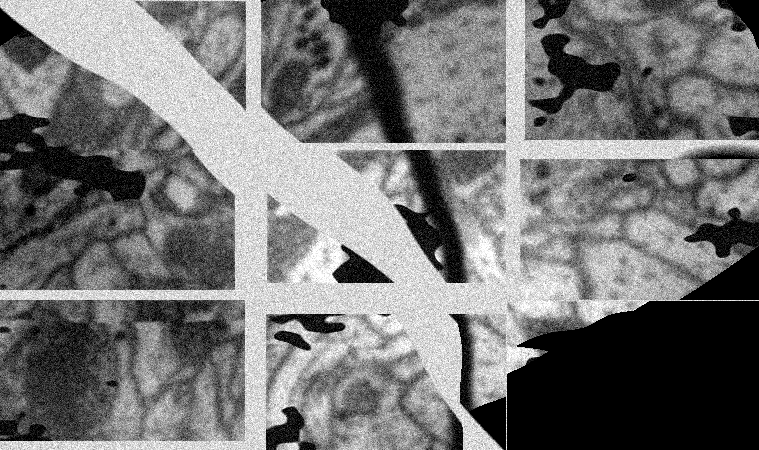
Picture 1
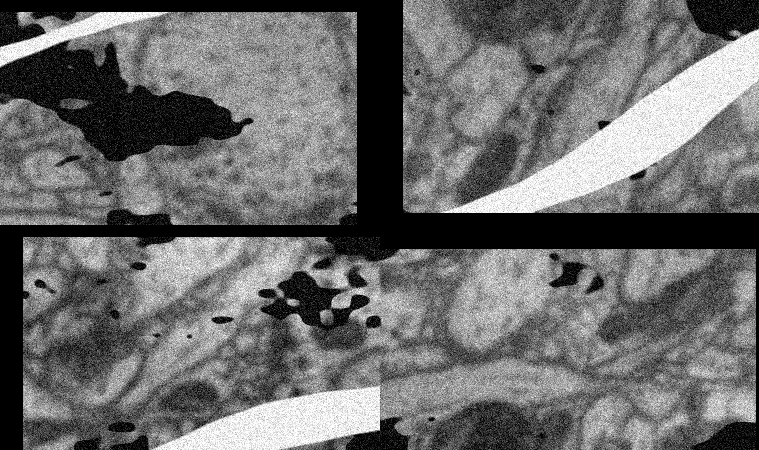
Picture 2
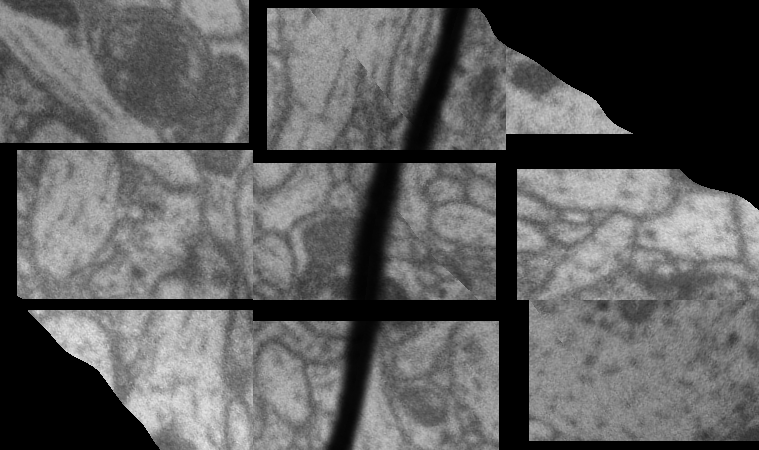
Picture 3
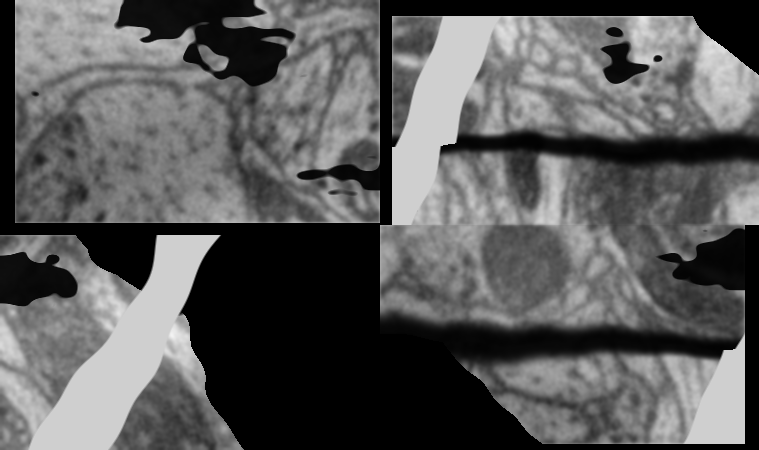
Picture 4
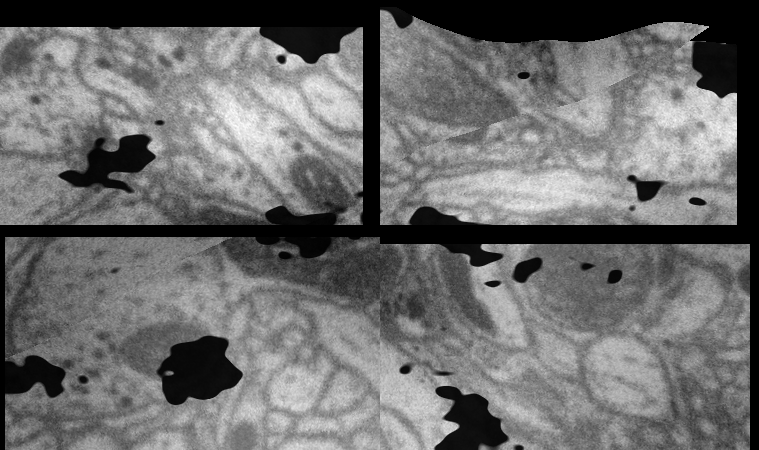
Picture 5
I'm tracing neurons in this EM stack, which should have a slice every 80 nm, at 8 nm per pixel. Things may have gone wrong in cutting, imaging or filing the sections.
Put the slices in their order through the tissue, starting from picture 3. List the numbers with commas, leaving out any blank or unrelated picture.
3, 2, 1, 5, 4

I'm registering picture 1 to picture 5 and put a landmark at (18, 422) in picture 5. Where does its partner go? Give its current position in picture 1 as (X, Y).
(629, 188)

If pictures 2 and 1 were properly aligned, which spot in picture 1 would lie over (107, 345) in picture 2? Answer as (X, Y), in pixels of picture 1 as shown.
(328, 51)

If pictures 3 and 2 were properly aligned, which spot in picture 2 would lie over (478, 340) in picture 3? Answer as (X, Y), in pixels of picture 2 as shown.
(170, 62)

